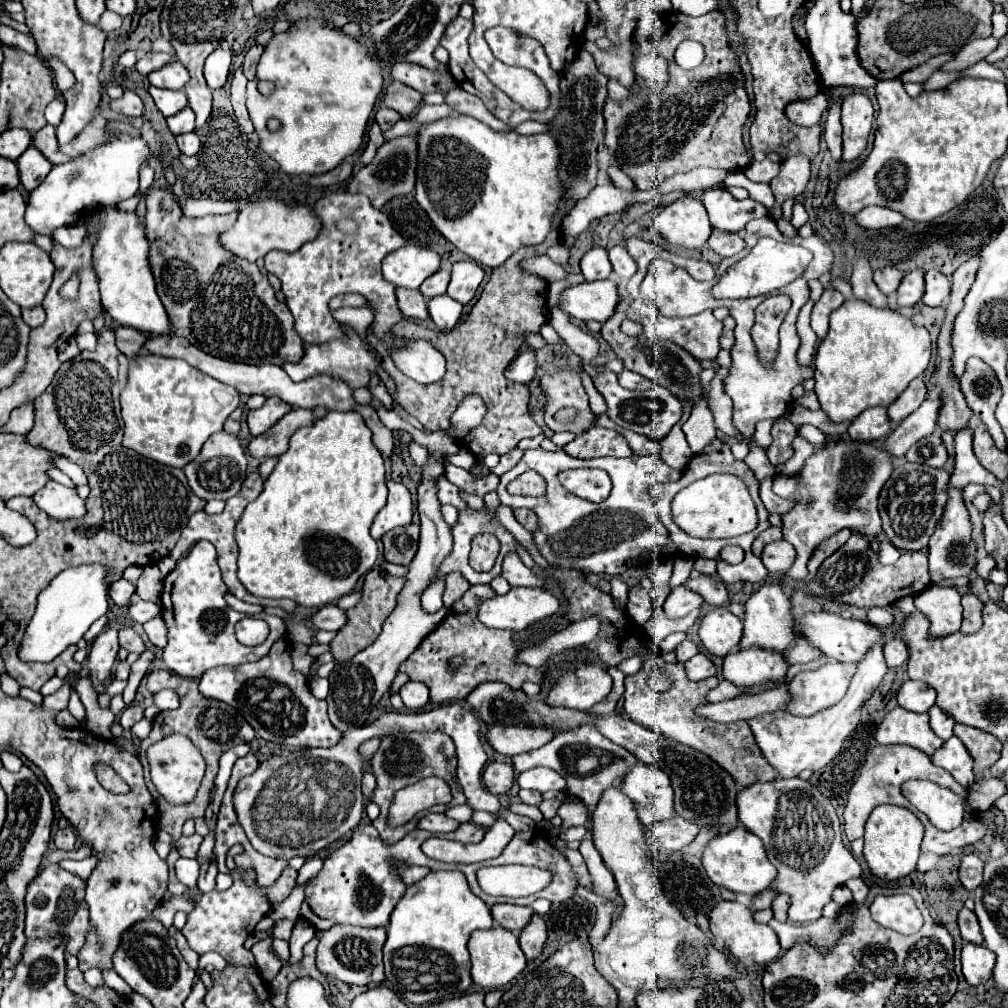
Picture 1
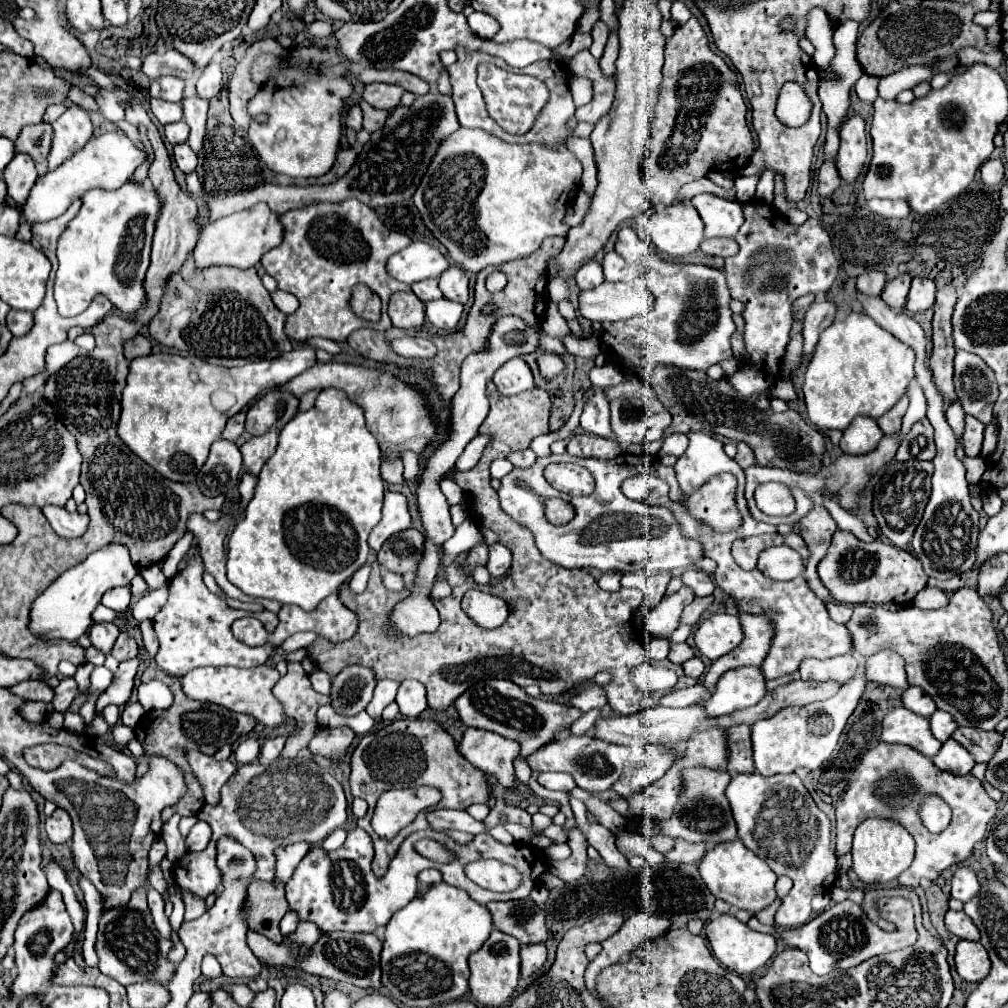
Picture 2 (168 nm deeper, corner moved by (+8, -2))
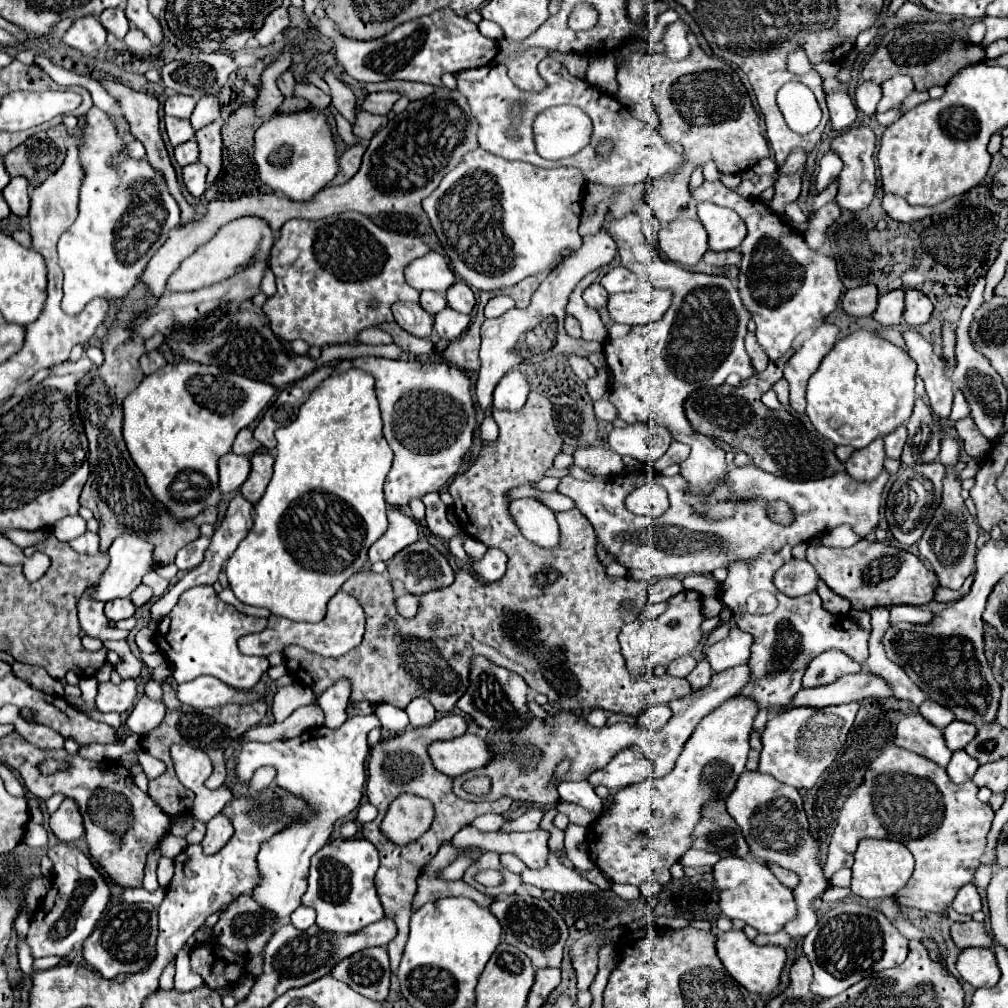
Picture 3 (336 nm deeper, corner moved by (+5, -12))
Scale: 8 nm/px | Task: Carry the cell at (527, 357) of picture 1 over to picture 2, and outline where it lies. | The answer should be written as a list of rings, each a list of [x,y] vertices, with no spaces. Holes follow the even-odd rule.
[[[512,358],[496,370],[494,384],[500,394],[514,396],[534,388],[534,378],[532,378],[530,366],[522,358]]]

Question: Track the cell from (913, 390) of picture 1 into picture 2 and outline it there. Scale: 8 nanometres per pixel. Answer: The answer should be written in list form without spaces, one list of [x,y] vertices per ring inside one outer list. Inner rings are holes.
[[[904,394],[904,396],[900,398],[900,402],[898,402],[890,412],[886,412],[882,418],[876,420],[878,426],[880,426],[880,430],[882,430],[886,436],[896,434],[896,432],[900,430],[900,426],[902,426],[902,418],[904,418],[906,410],[908,410],[908,396]]]

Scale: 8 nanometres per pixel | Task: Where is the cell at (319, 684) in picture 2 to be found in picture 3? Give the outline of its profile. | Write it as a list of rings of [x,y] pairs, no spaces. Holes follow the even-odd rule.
[[[339,680],[335,686],[329,688],[329,692],[333,696],[329,698],[319,698],[317,704],[323,708],[325,712],[325,726],[329,728],[339,728],[345,720],[347,720],[347,714],[345,714],[345,706],[349,702],[349,682],[347,680]]]

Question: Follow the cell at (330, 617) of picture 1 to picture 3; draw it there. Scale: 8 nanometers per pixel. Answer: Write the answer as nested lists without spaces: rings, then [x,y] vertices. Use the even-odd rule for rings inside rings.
[[[339,590],[327,604],[327,614],[321,622],[309,624],[309,622],[293,622],[289,618],[281,616],[269,616],[269,628],[257,634],[247,634],[239,638],[239,650],[249,656],[269,656],[273,652],[283,650],[289,644],[297,644],[309,652],[321,654],[321,656],[343,656],[349,650],[357,648],[365,634],[365,614],[363,608],[353,600],[353,596]]]

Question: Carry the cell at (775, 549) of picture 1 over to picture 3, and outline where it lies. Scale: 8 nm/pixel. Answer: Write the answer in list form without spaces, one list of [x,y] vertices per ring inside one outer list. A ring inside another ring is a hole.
[[[791,558],[787,564],[783,564],[775,576],[773,582],[779,592],[787,596],[801,596],[809,594],[817,586],[817,572],[807,560]]]

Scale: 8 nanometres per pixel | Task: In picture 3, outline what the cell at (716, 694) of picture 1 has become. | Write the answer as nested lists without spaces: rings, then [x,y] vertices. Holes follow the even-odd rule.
[[[651,706],[643,716],[639,716],[639,724],[643,724],[647,730],[659,730],[665,726],[671,718],[671,708],[669,706]]]

